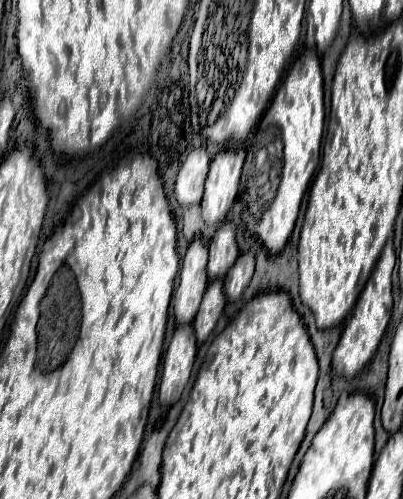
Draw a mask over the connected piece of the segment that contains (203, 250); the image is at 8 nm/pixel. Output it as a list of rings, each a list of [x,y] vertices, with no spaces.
[[[194,237],[194,241],[188,245],[186,255],[182,257],[180,283],[172,297],[176,321],[182,325],[192,323],[198,305],[202,301],[202,295],[206,291],[208,285],[206,263],[208,263],[208,247],[200,237]]]

